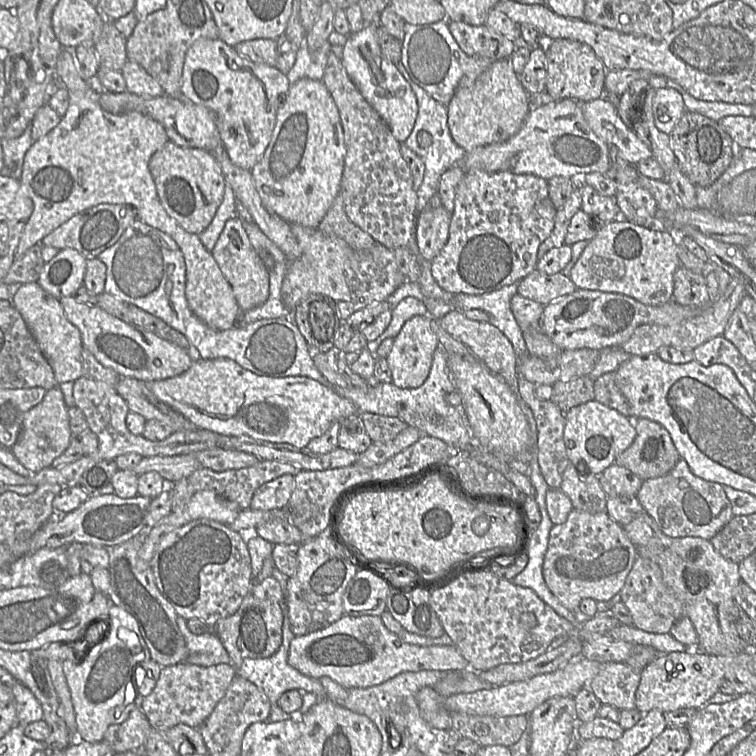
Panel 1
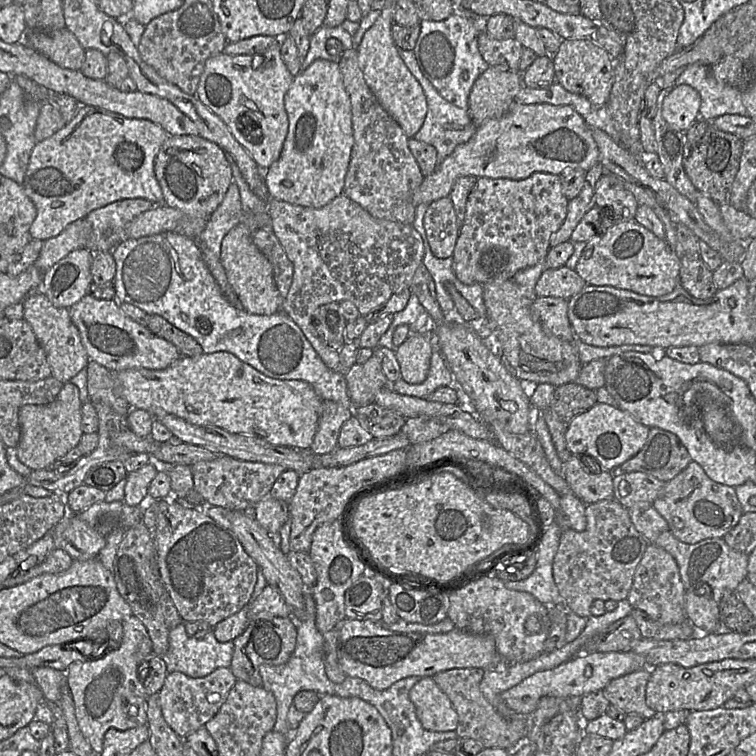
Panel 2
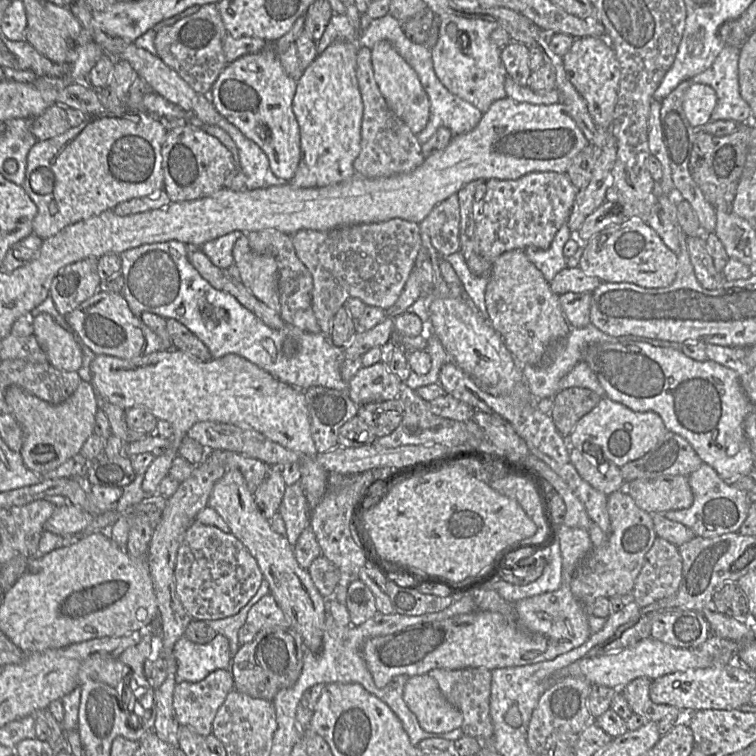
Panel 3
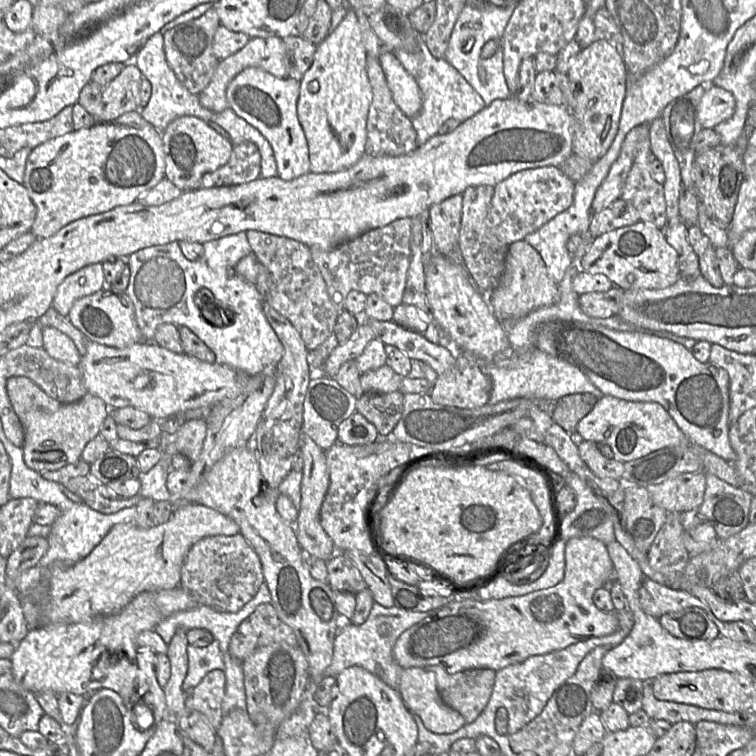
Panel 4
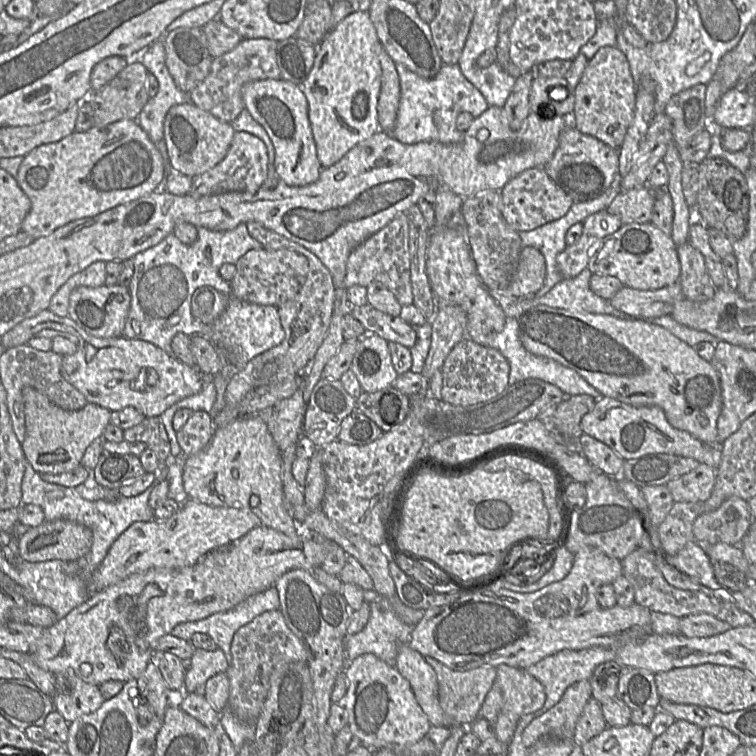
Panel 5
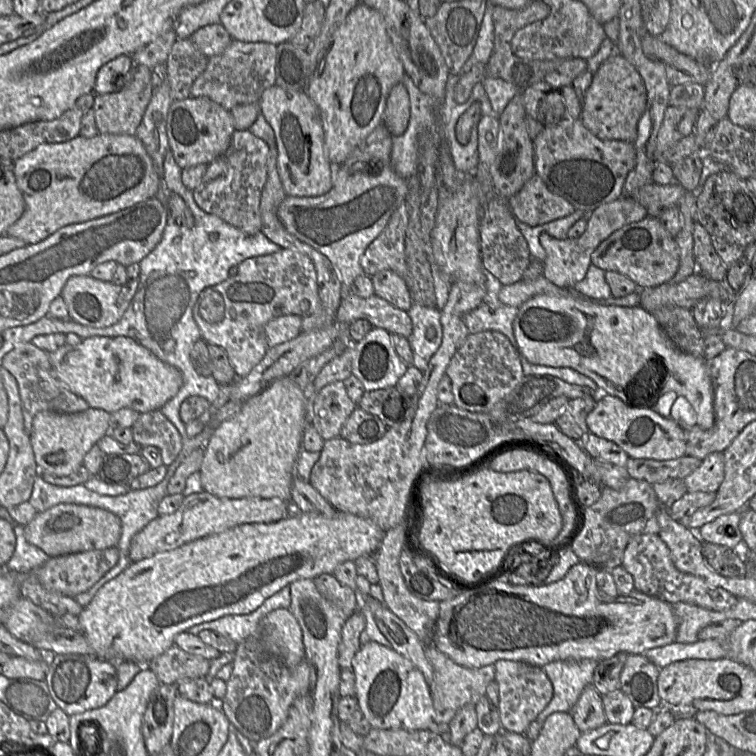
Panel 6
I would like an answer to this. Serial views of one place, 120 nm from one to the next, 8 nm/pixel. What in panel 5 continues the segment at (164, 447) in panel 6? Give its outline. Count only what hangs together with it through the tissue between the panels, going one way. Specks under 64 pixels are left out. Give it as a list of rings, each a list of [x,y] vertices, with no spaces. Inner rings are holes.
[[[160,416],[147,417],[140,424],[123,431],[126,441],[143,442],[152,449],[157,454],[160,466],[172,458],[168,434]]]

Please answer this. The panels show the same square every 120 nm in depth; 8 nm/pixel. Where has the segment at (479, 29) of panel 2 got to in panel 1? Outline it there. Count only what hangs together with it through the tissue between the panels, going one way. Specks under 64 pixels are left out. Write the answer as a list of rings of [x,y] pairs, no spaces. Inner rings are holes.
[[[447,19],[430,24],[405,23],[400,60],[412,81],[436,101],[450,103],[462,77],[461,66],[466,56],[451,34]]]

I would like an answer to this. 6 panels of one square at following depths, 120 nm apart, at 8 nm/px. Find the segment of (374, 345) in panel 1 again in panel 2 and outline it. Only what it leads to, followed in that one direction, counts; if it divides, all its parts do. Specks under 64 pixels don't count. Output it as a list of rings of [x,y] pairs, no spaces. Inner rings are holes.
[[[413,293],[405,308],[393,314],[393,320],[389,327],[396,329],[401,324],[408,325],[412,333],[428,335],[436,330],[436,323]]]

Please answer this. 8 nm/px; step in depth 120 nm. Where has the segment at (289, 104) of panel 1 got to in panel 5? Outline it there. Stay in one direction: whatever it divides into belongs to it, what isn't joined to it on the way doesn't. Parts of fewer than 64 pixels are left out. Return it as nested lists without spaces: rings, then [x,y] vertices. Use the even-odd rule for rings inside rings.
[[[358,11],[346,16],[316,46],[313,66],[301,88],[308,102],[308,118],[316,145],[317,157],[323,168],[341,160],[358,143],[379,130],[377,103],[381,87],[380,53],[385,50],[377,36],[369,13]]]

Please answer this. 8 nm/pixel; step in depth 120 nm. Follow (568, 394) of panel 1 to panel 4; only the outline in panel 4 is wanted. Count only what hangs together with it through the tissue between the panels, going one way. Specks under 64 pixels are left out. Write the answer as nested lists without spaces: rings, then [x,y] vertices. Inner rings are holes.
[[[575,393],[555,401],[552,419],[568,434],[575,434],[577,425],[595,406],[598,399],[590,393]]]

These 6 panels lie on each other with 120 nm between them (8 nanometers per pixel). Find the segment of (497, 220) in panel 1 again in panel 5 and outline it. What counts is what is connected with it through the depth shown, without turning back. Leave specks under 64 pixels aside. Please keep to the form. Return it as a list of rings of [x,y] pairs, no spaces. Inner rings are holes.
[[[543,167],[527,169],[511,178],[499,190],[501,213],[508,225],[516,232],[530,231],[564,216],[572,199],[548,176]]]

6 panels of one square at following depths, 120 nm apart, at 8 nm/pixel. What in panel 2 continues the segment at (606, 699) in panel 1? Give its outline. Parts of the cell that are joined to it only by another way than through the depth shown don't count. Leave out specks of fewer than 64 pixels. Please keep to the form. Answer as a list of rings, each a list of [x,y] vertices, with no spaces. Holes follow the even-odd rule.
[[[643,668],[610,681],[602,690],[610,704],[627,714],[637,714],[649,719],[657,713],[645,701],[650,669]]]

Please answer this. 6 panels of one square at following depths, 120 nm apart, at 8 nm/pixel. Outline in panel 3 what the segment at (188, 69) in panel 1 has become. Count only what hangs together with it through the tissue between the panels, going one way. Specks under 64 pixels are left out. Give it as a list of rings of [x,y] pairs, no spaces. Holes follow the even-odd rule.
[[[305,14],[282,37],[255,53],[228,63],[214,82],[209,98],[218,113],[255,142],[267,155],[276,177],[289,181],[301,157],[300,130],[292,110],[297,82],[284,71],[280,55],[295,42],[305,27]]]

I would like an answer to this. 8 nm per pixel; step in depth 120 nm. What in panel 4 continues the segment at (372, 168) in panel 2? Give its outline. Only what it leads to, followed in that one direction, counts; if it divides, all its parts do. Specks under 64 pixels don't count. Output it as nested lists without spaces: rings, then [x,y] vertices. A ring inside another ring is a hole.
[[[367,55],[366,70],[373,97],[366,124],[365,154],[396,157],[413,152],[418,147],[416,131],[413,128],[411,118],[407,117],[394,102],[378,59]]]

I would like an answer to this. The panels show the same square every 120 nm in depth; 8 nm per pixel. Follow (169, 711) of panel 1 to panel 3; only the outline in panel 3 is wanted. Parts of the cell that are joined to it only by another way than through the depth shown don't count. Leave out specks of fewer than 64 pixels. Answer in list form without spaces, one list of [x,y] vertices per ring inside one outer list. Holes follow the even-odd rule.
[[[219,669],[211,672],[199,682],[179,682],[173,692],[173,708],[180,726],[187,726],[207,737],[212,733],[212,723],[219,707],[234,688],[234,678],[230,670]]]

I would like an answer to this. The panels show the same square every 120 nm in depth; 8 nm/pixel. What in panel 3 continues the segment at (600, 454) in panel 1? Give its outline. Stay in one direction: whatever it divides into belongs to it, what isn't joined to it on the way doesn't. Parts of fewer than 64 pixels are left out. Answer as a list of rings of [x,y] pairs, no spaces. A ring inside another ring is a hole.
[[[604,396],[597,406],[578,421],[566,438],[571,448],[584,451],[583,445],[594,451],[590,444],[594,449],[599,448],[607,460],[621,468],[626,463],[643,457],[666,432],[663,420],[655,412],[635,412]]]

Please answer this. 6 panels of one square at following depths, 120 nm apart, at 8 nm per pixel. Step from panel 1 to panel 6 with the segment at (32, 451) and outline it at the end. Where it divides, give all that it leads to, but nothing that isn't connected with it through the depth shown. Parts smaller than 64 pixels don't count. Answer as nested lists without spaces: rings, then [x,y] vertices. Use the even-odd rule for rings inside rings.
[[[89,407],[80,413],[40,411],[33,417],[30,440],[39,471],[64,477],[76,471],[91,447],[111,430],[111,413]]]

